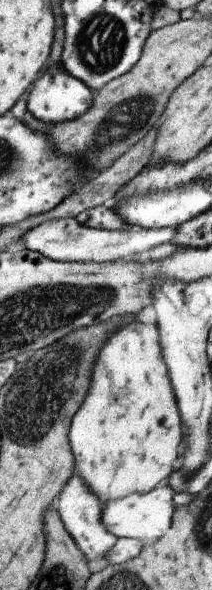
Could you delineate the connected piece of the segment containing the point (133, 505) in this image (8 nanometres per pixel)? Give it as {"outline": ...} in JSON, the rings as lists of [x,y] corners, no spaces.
{"outline":[[[163,483],[148,493],[133,494],[105,503],[101,509],[101,521],[107,525],[107,531],[111,531],[120,539],[136,538],[141,541],[161,539],[169,531],[171,521],[173,521],[173,511],[176,508],[173,502],[175,493],[177,493],[175,489]]]}

